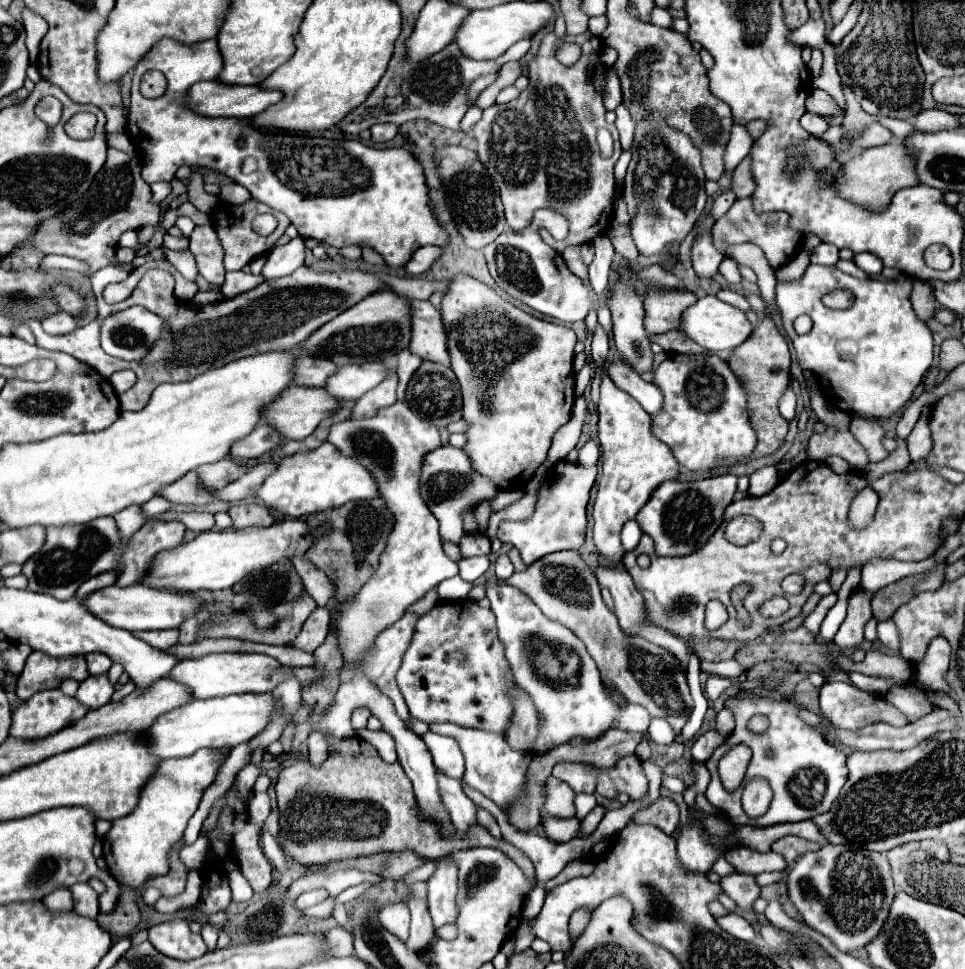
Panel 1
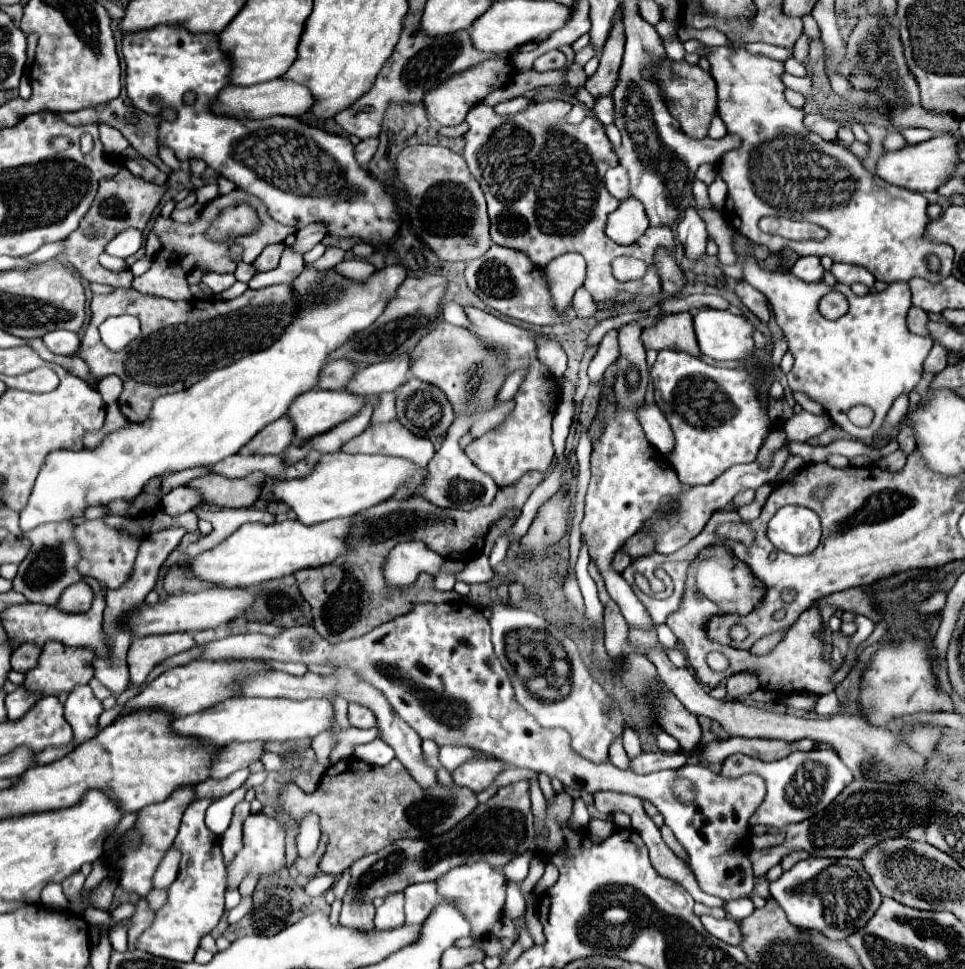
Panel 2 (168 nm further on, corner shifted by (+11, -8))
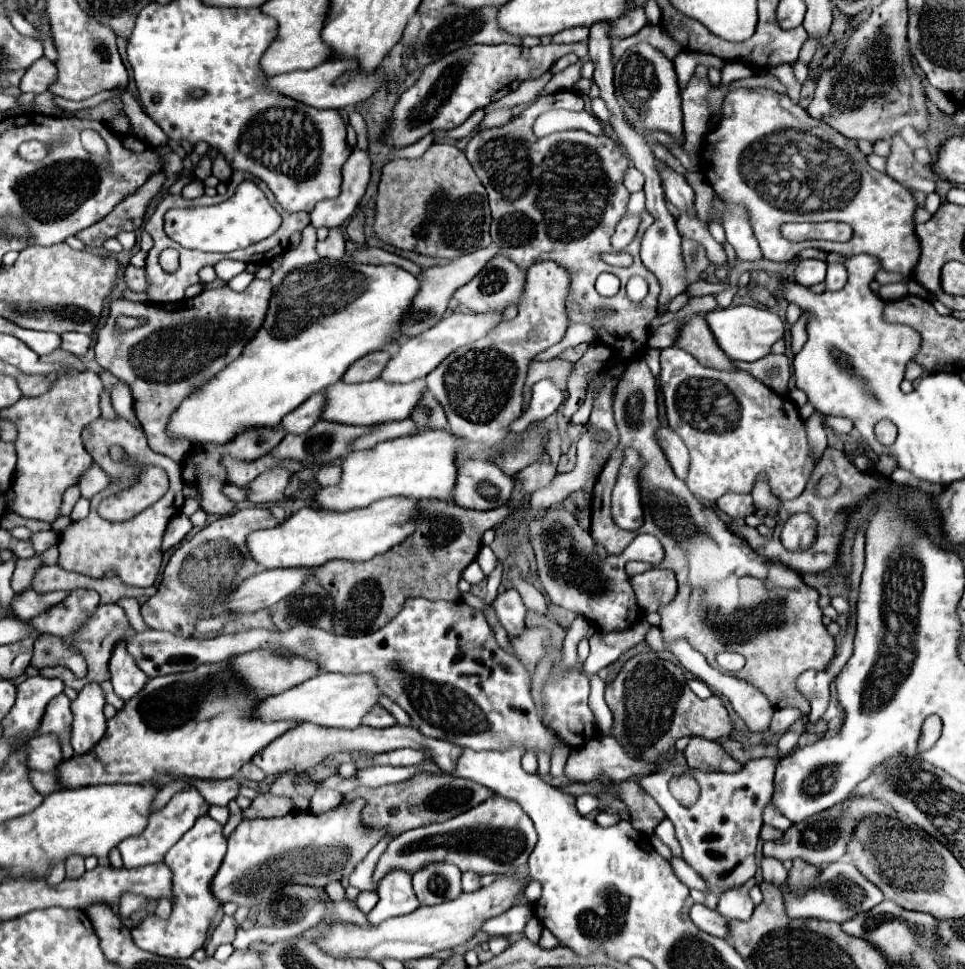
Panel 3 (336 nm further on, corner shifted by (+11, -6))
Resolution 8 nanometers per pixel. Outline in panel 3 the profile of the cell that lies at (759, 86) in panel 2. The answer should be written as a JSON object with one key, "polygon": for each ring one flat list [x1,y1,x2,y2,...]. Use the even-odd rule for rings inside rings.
{"polygon":[[739,87,725,95,723,101,723,119,705,137,707,151,711,159,699,159,703,175,715,189,715,193,725,203,741,205,753,227,753,233,759,241,761,253,765,259,775,263,789,263,797,257,799,251,807,247,823,249,827,253,839,253,843,257,853,255,873,255,879,259,881,269,891,273,901,273,909,277,919,259,919,243,915,237,915,209,917,201,907,187,891,179,887,173,877,173,867,165,865,155,859,151,857,143,843,137,823,121,813,119,805,109,791,103,787,95,775,93,771,89,747,89],[787,221,845,221,853,227,853,239,845,243,831,241,801,241,791,243,781,237,779,227]]}

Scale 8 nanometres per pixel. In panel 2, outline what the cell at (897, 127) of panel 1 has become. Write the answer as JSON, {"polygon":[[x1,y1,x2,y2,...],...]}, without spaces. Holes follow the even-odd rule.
{"polygon":[[903,129,901,135,907,139,909,145,915,145,915,143,923,143,923,141,931,139,935,133,929,129]]}

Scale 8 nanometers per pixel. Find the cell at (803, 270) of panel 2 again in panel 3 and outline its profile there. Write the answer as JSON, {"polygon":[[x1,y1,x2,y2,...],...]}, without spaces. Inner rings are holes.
{"polygon":[[801,259,795,267,795,281,811,287,815,283,821,283,825,279,825,261,817,261,817,259]]}

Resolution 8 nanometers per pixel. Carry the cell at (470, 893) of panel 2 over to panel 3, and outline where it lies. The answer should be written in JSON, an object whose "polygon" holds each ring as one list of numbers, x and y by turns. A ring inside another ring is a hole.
{"polygon":[[473,871,463,873,461,883,463,883,463,891,467,891,467,893,477,891,477,889,481,889,481,887,483,887,483,885,481,885,481,875,479,875,479,873,473,873]]}

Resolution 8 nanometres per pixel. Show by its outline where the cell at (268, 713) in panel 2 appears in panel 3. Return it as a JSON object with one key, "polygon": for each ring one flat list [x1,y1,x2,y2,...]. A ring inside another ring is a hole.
{"polygon":[[319,673,279,695,271,695,257,703,253,715,265,721,297,721,315,723,321,727,355,729,361,725,363,715,377,705,381,691,375,687,371,675,341,675,341,673]]}

